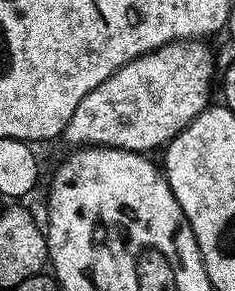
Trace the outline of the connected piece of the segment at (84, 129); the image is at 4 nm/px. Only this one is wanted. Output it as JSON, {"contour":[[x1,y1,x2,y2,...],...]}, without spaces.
{"contour":[[183,41,168,42,141,58,130,60,121,70,115,70,74,108,74,116,70,116,63,132,63,141,68,141,72,148,110,146,113,150,137,152,152,152,148,150,171,142,177,131,196,118,210,102,208,81,212,78,212,54,208,50,184,50,184,46]]}

